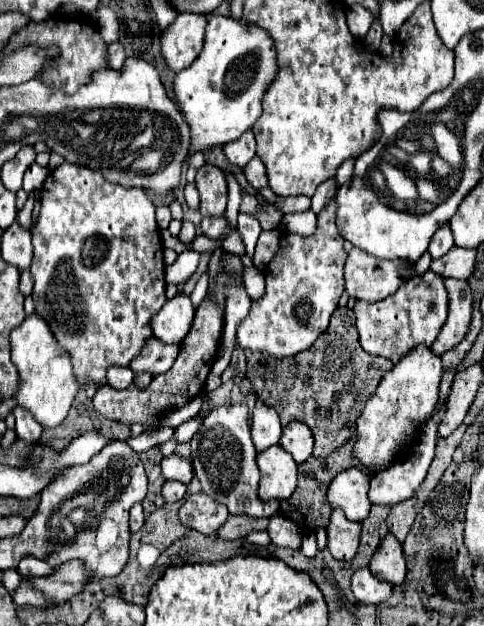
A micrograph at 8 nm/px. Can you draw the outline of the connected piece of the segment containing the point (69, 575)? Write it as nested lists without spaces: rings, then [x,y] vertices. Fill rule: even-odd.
[[[66,561],[62,565],[56,565],[54,575],[48,575],[48,579],[24,579],[24,583],[38,587],[42,595],[50,595],[54,603],[64,603],[76,595],[90,579],[92,575],[82,567],[82,561]]]

